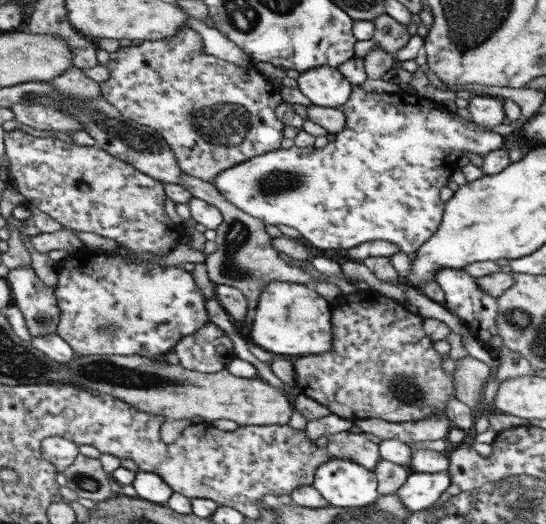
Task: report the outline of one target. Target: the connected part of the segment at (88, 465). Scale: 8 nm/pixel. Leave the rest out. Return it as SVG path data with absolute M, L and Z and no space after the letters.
M78 454L74 461L59 472L60 480L68 486L77 497L102 502L114 493L109 490L110 483L106 472L102 470L98 458L88 458Z

